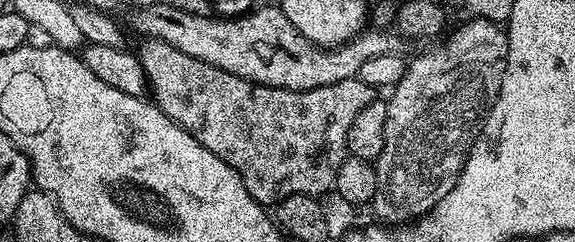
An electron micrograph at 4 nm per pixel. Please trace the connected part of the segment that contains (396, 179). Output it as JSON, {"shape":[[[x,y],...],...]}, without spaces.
{"shape":[[[470,18],[470,23],[465,23],[449,40],[446,41],[445,47],[441,47],[438,51],[429,51],[426,55],[418,57],[414,63],[410,62],[405,68],[403,77],[397,82],[397,86],[392,88],[391,97],[388,96],[387,102],[387,129],[385,130],[385,149],[381,152],[381,156],[375,160],[377,169],[377,192],[371,204],[371,210],[378,215],[380,222],[385,225],[405,225],[410,221],[416,221],[423,215],[428,215],[431,209],[435,209],[439,205],[439,201],[443,201],[443,197],[447,197],[447,193],[451,193],[451,189],[455,185],[455,181],[459,177],[459,173],[463,169],[463,165],[469,156],[469,150],[473,148],[473,140],[476,139],[478,131],[481,130],[482,122],[493,102],[497,100],[497,94],[501,88],[503,81],[503,73],[505,72],[505,58],[507,57],[507,49],[509,48],[509,36],[506,28],[500,23],[494,22],[492,19]]]}

